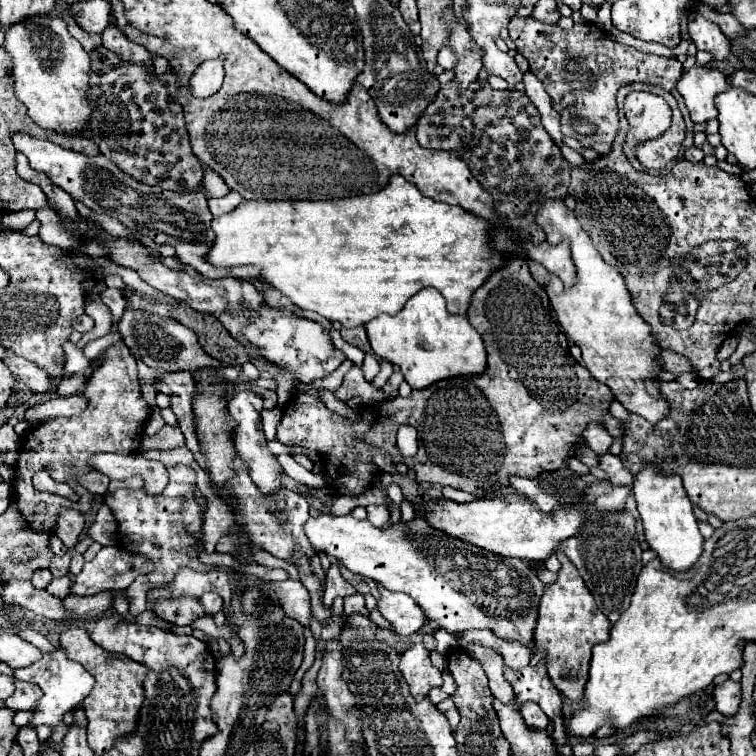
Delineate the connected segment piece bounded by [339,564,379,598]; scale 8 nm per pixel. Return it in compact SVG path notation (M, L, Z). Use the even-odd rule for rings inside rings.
M339 564L339 570L343 572L345 580L347 580L349 584L353 584L361 594L373 594L375 598L379 598L379 590L377 590L377 584L375 584L375 582L371 582L369 578L364 578L361 575L349 572L349 570L347 570L345 566L341 566L341 564Z

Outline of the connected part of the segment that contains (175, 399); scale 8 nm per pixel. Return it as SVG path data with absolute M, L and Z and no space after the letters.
M179 370L179 372L171 372L171 374L161 374L155 380L155 390L163 392L171 398L171 410L179 420L179 428L185 434L185 442L187 448L193 452L195 460L199 462L201 468L205 468L205 458L199 452L199 440L195 436L195 420L193 420L193 390L195 390L195 382L191 378L191 372L187 370Z

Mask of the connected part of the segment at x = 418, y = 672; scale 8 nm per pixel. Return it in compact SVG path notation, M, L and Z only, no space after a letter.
M415 644L401 656L399 670L407 678L409 690L415 698L425 698L431 688L443 686L441 672L431 664L429 650L423 644Z

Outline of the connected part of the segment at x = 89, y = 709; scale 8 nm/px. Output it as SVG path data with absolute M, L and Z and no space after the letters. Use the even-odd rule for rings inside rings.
M61 634L59 642L67 642L67 638L71 638L71 642L79 642L79 646L75 646L79 664L95 678L91 694L83 700L83 710L89 718L89 746L95 754L105 754L111 744L115 744L115 738L123 738L123 734L131 734L131 730L135 730L139 706L143 704L143 678L147 676L147 666L127 656L117 656L103 650L89 638L89 634Z

